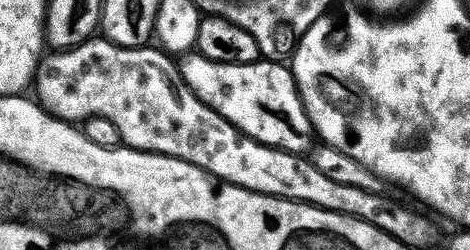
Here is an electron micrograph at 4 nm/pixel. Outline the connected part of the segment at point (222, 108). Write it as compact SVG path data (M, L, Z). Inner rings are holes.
M189 53L183 56L179 69L190 90L206 106L230 121L241 135L248 135L267 147L291 151L297 157L308 153L304 151L311 152L317 146L316 128L312 126L300 91L296 88L296 78L287 66L276 61L246 65L215 63L205 55Z

